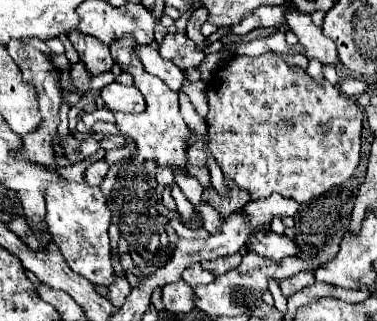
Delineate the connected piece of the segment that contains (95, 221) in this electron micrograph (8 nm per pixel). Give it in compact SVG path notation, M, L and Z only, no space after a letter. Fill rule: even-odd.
M54 183L54 187L48 187L46 191L46 223L52 233L52 241L58 245L62 251L66 263L70 265L72 271L80 273L94 285L106 285L110 279L114 279L114 269L110 265L110 237L108 237L108 227L110 227L110 209L106 205L106 197L100 189L90 187L90 185L78 185L78 183ZM78 235L86 235L94 247L86 247Z

